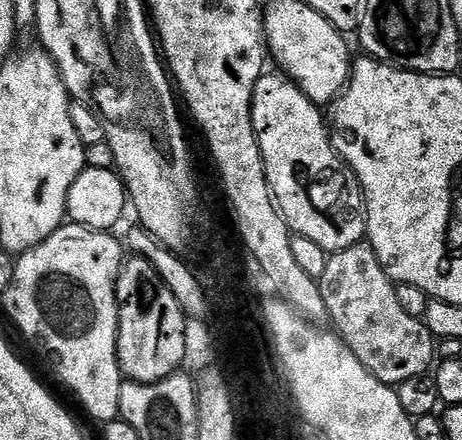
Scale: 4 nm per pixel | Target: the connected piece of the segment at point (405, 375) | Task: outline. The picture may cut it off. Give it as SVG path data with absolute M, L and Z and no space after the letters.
M368 244L330 253L326 260L326 268L319 279L319 285L323 304L327 304L328 321L333 322L332 329L344 342L345 347L357 357L359 364L363 364L363 368L371 372L371 376L375 376L383 384L397 388L403 381L424 375L429 370L428 366L434 365L435 339L433 334L422 319L408 315L400 307L397 286L387 276L387 272L379 264L375 252Z

